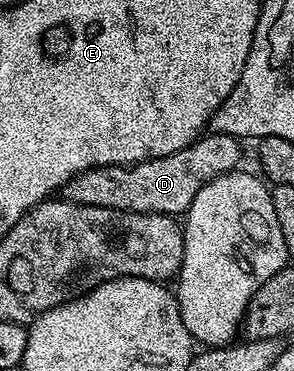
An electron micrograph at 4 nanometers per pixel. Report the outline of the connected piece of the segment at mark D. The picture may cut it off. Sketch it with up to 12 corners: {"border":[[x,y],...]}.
{"border":[[237,137],[79,172],[62,192],[114,212],[187,213],[241,167]]}

